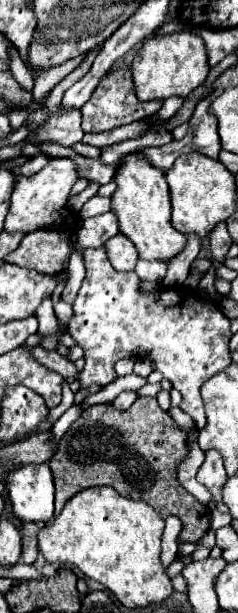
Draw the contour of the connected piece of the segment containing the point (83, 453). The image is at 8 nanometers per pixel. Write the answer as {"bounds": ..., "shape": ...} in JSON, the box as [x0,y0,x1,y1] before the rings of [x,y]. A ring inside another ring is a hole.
{"bounds":[49,396,211,544],"shape":[[[139,396],[127,412],[117,410],[113,404],[89,406],[79,420],[71,424],[49,460],[55,478],[55,516],[59,516],[65,502],[77,492],[93,486],[111,486],[125,498],[147,502],[161,518],[177,516],[183,522],[183,530],[177,538],[179,544],[199,542],[209,530],[211,510],[199,504],[177,480],[177,464],[185,454],[187,434],[159,408],[157,398]],[[133,410],[143,414],[123,416]]]}

